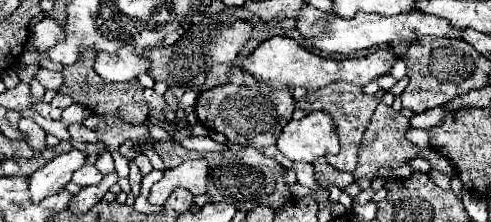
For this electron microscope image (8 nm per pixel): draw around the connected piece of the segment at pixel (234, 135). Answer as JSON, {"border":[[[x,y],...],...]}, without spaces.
{"border":[[[233,69],[227,85],[219,85],[219,87],[213,87],[213,89],[199,93],[199,99],[195,105],[195,113],[207,129],[223,133],[233,143],[251,145],[251,147],[259,149],[263,155],[273,157],[285,169],[295,171],[297,181],[301,185],[311,187],[311,189],[319,189],[319,185],[313,183],[315,181],[313,179],[313,165],[289,161],[275,145],[277,137],[281,135],[281,129],[291,121],[293,109],[295,109],[295,101],[293,101],[293,95],[289,89],[275,91],[275,89],[255,81],[255,77],[247,75],[243,69]]]}

